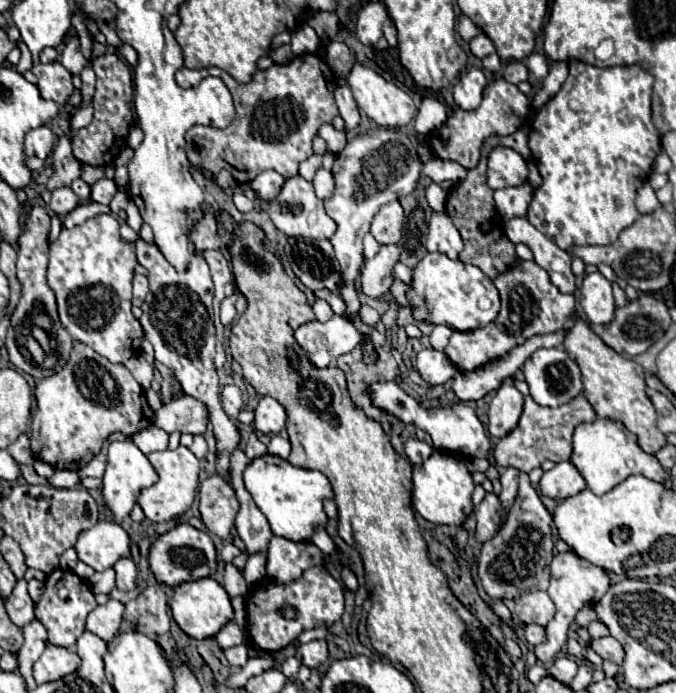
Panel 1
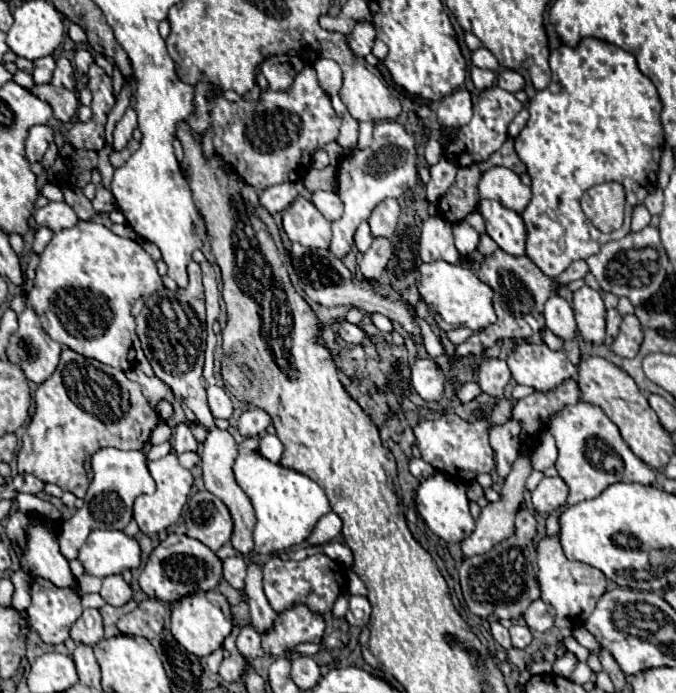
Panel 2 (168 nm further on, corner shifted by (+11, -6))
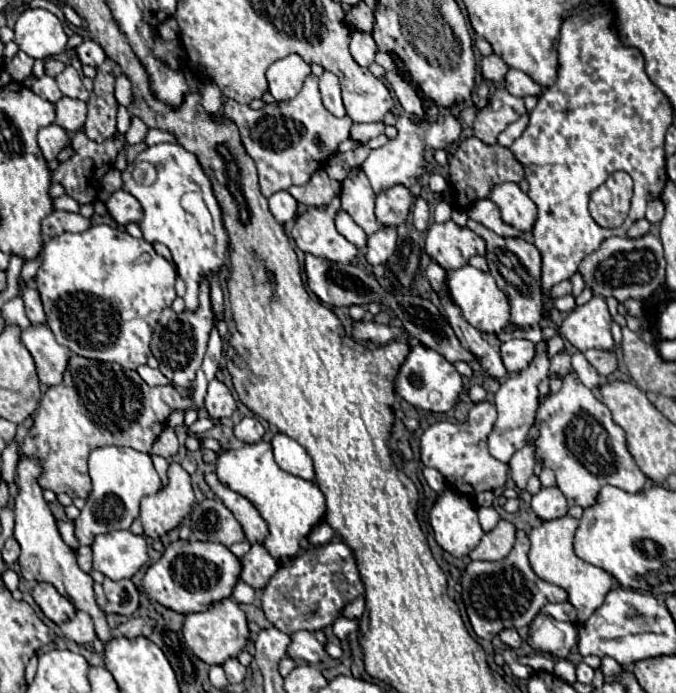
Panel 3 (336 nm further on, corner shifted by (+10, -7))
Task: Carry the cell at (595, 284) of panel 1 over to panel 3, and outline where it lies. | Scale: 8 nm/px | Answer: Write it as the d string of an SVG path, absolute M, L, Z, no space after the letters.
M593 295L593 299L581 307L575 307L561 323L559 333L579 351L587 349L613 349L611 339L611 315L605 299Z

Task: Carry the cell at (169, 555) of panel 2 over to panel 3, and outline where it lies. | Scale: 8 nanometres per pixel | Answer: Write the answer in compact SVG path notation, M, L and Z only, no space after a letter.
M177 539L167 545L165 553L157 563L153 563L143 577L145 593L177 613L195 613L209 609L215 601L231 597L231 591L239 579L241 563L223 545L209 541L185 541Z

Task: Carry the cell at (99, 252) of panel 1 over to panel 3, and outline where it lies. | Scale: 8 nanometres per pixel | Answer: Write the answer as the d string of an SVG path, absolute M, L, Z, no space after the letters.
M93 225L83 233L61 233L47 239L43 245L43 263L35 275L35 283L43 301L47 325L57 343L69 347L81 357L119 363L125 369L145 365L151 353L149 341L157 319L175 299L173 265L157 255L153 245L145 239L133 239L125 229L109 225Z

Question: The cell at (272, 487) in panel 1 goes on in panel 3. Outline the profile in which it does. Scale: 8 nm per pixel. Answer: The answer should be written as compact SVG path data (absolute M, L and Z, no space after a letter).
M267 441L249 443L237 451L227 451L219 455L215 473L225 487L249 499L259 515L267 521L269 533L263 545L275 559L297 555L299 541L325 519L327 505L321 489L313 481L305 481L301 477L289 475L287 471L281 471L281 467L273 459L273 449Z

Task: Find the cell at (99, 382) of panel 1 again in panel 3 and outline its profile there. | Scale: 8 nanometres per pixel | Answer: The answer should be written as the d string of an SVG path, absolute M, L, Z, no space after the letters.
M71 355L63 381L49 387L41 397L35 423L21 445L21 455L39 463L39 485L43 489L67 493L71 499L85 499L91 493L87 457L93 449L127 445L149 453L153 441L167 427L167 417L179 407L187 407L187 401L173 385L151 389L137 371L123 373L115 363L105 365Z

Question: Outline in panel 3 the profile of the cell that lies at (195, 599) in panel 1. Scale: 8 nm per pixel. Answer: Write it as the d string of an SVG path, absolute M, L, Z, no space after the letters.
M229 597L223 601L217 601L207 611L199 613L187 613L183 623L183 635L185 643L189 643L189 649L207 665L223 665L229 657L237 657L241 649L247 643L249 629L245 613L239 609L239 605Z

